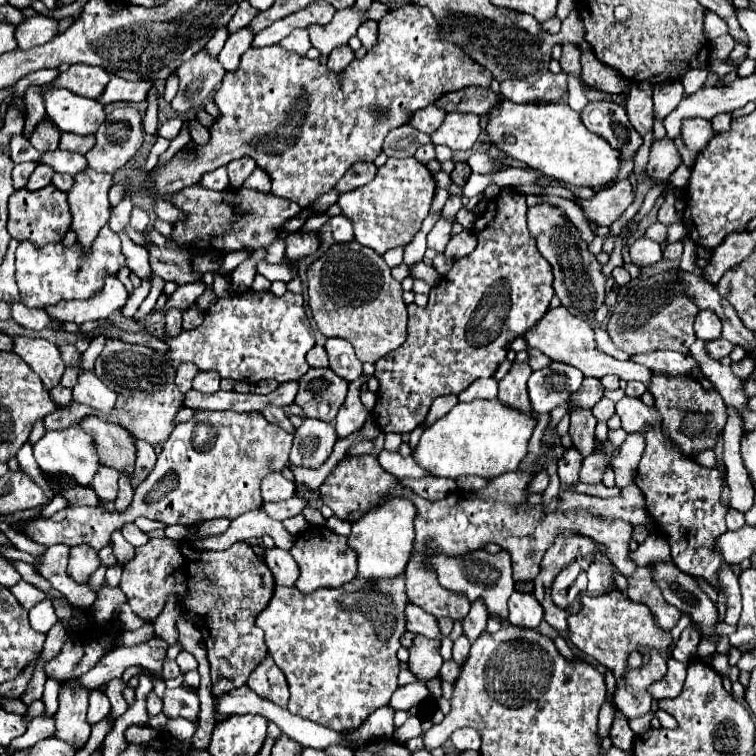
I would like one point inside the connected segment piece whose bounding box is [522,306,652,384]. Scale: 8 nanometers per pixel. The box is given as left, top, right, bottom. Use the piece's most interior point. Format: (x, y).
(562, 336)

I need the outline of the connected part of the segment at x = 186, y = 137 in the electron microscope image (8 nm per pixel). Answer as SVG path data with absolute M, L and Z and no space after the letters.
M184 122L179 135L170 142L169 148L160 156L156 168L164 166L166 162L169 162L173 158L174 154L186 146L190 140L191 137L188 130L188 122Z

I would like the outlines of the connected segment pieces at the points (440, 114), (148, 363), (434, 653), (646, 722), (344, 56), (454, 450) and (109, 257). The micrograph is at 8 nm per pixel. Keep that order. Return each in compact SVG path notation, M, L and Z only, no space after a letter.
M430 104L428 108L418 110L418 112L410 118L410 124L412 124L414 128L418 128L420 132L432 134L432 132L436 132L436 130L442 126L444 116L446 116L446 110L444 110L444 108L438 108L436 104Z
M108 336L102 354L96 358L94 374L104 382L110 382L110 386L118 386L116 392L118 396L124 398L122 408L112 408L112 412L104 414L104 412L96 412L90 406L72 404L70 408L48 414L44 418L44 426L46 430L60 430L70 424L76 424L76 420L82 416L86 418L98 416L104 422L112 422L126 428L138 440L144 440L148 444L162 444L170 436L174 428L172 420L176 412L182 408L182 400L184 400L182 392L178 392L174 384L174 372L176 370L168 364L162 352L152 350L148 346L140 346L140 344L128 344L124 340Z
M422 636L414 638L414 646L410 648L408 658L408 670L422 682L428 682L438 676L438 670L442 666L442 658L438 654L440 642L426 640Z
M650 711L642 717L629 720L629 726L636 735L643 734L646 730L650 729L650 722L653 717L654 712Z
M348 44L338 46L338 48L334 48L332 54L328 56L328 68L330 68L332 72L342 72L342 70L350 64L350 60L354 60L352 48L350 48Z
M474 400L470 404L458 402L444 418L424 430L416 452L416 462L434 476L460 478L476 474L492 480L504 472L520 466L528 454L528 442L536 426L536 414L514 410L500 400Z
M102 226L98 238L86 252L78 242L72 246L58 242L38 248L30 240L24 240L16 250L16 284L20 290L20 302L28 308L46 308L48 304L58 304L60 300L90 298L104 288L106 276L116 276L118 270L126 266L124 260L120 238L108 226Z

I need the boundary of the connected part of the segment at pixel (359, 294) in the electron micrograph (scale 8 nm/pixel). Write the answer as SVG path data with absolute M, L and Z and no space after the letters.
M326 254L308 268L310 310L318 330L326 338L348 340L360 362L376 362L406 340L406 304L402 300L402 284L390 276L390 268L378 254Z

